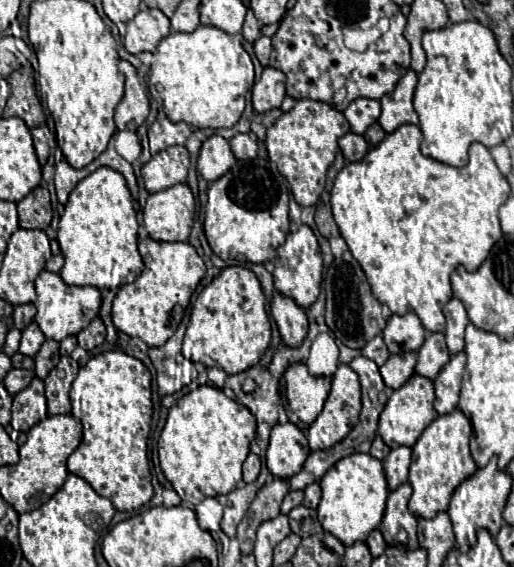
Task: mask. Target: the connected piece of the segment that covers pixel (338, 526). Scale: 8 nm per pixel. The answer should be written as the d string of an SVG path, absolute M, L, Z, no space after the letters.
M354 452L338 460L322 478L322 500L318 506L318 520L322 528L334 534L342 544L354 544L356 540L366 540L372 528L378 528L386 508L388 484L384 476L382 462L370 454Z

